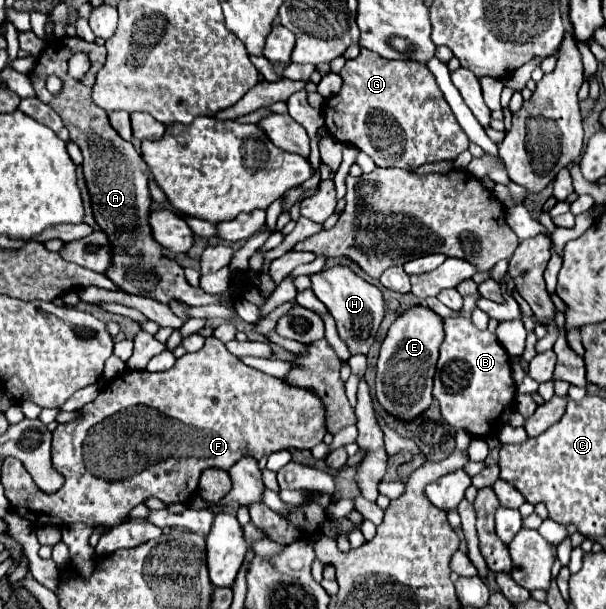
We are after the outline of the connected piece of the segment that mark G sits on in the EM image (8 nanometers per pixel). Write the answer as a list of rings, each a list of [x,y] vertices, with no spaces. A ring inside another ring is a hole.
[[[362,49],[356,59],[346,61],[338,75],[342,77],[342,89],[334,97],[326,99],[322,107],[324,127],[328,129],[330,137],[338,139],[340,143],[354,145],[356,149],[372,157],[376,167],[398,167],[406,171],[416,171],[426,163],[454,161],[462,151],[468,149],[466,133],[458,125],[450,105],[436,85],[434,75],[424,63],[414,63],[414,59],[390,61],[378,57],[368,49]]]

